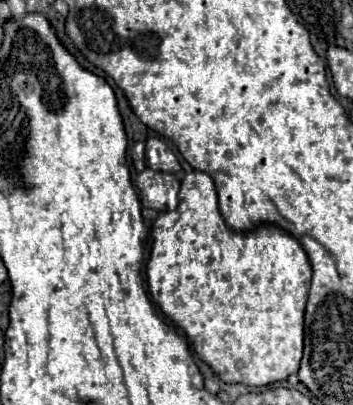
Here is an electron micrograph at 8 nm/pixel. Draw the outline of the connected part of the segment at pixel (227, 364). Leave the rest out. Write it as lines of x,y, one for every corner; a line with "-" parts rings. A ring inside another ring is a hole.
190,171
184,181
181,181
180,205
176,209
176,219
174,219
174,211
164,211
156,217
154,227
152,227
152,253
150,259
146,263
146,277
148,277
148,289
152,295
152,301
159,305
159,309
166,317
170,317
171,321
180,327
188,341
192,343
194,353
210,365
210,369
214,371
214,375
220,381
226,383
242,383
248,387
266,387
270,383
276,383
280,379
290,377
292,373
298,373
300,367
300,359
302,359
302,341
304,341
304,307
306,307
306,299
308,299
308,287
310,287
310,277
312,277
312,269
308,265
308,257
302,249
302,245
288,233
284,233
282,229
274,227
274,225
260,225
254,231
246,231
246,233
234,233
232,229
228,229
224,225
224,219
218,209
218,195
216,195
216,187
214,181
210,179
210,175
202,173
202,171

